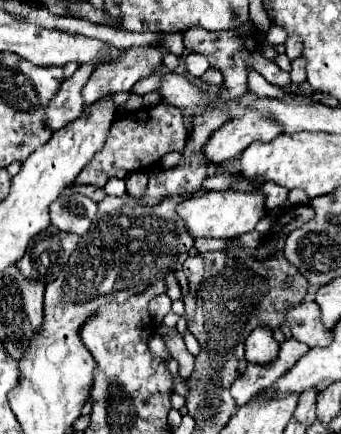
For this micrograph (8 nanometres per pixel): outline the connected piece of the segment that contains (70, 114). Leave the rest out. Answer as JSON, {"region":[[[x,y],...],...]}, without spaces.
{"region":[[[79,68],[69,80],[61,84],[57,94],[51,98],[51,102],[45,108],[45,124],[51,132],[61,130],[69,122],[77,120],[83,114],[83,100],[81,100],[81,88],[85,86],[85,80],[91,76],[95,68]]]}

